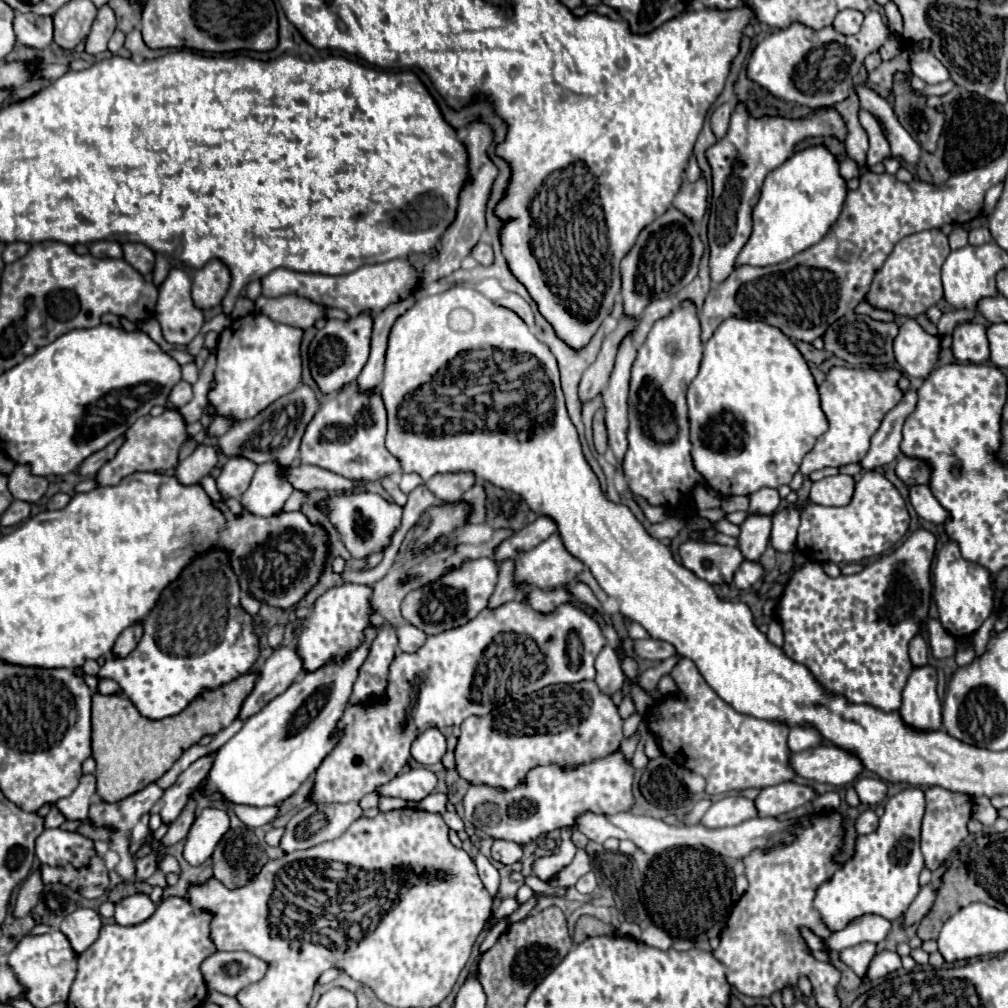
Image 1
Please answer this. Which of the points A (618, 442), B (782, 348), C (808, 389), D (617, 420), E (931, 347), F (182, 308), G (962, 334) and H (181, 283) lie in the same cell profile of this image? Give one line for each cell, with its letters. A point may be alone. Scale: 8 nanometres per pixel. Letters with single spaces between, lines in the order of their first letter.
A D
B C
E
F H
G

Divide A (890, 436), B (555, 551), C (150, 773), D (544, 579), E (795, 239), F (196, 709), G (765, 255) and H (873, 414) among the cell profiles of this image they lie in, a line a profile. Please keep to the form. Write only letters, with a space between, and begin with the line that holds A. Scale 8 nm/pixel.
A
B D
C F
E G
H

